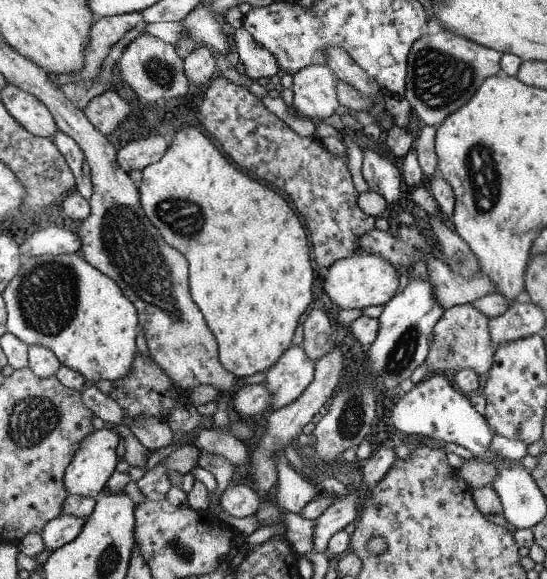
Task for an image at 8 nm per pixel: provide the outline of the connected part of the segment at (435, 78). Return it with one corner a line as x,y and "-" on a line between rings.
435,28
415,39
407,54
405,97
420,124
439,127
443,120
465,105
484,79
500,73
499,52
477,45
447,29

